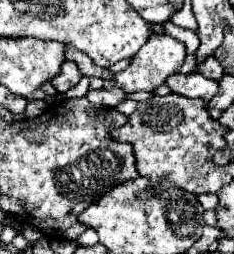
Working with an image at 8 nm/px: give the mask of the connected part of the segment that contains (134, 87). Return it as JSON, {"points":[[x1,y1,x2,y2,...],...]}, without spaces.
{"points":[[153,35,131,61,131,65,115,73,115,87,135,93,135,91,155,91,165,79,177,73,187,57,185,45,169,35]]}

